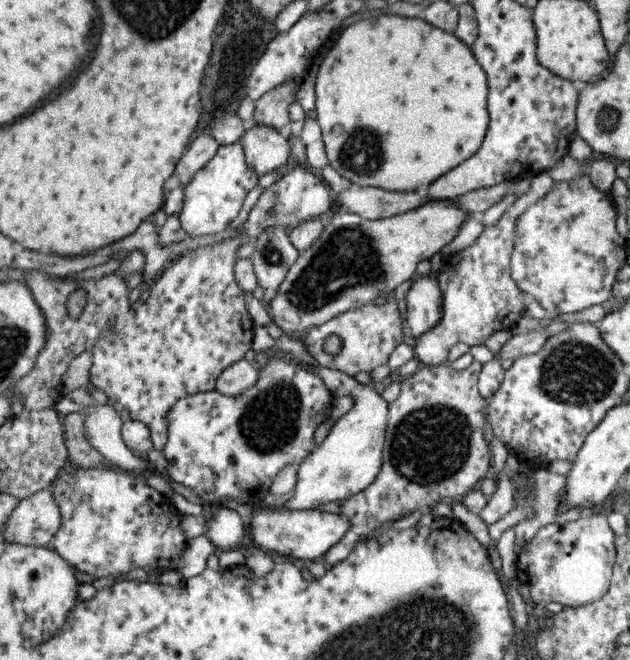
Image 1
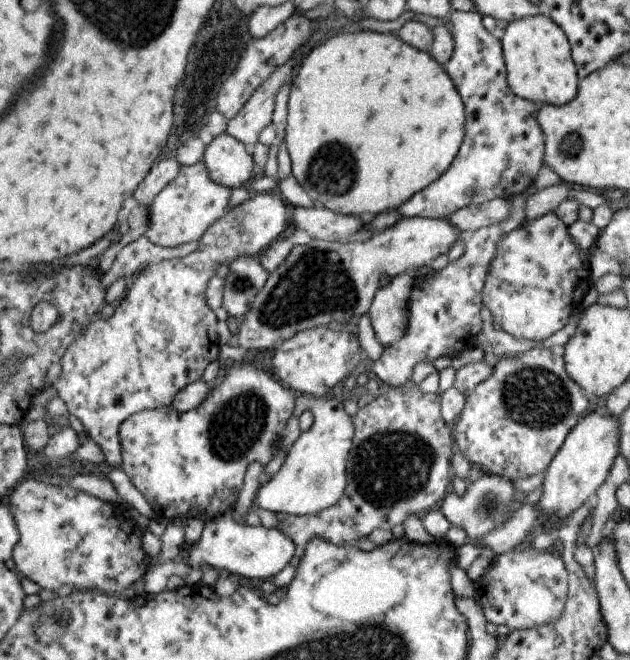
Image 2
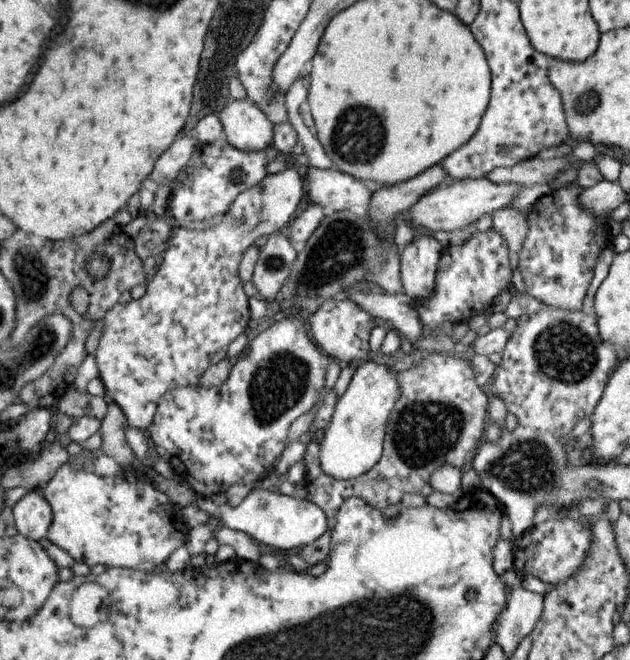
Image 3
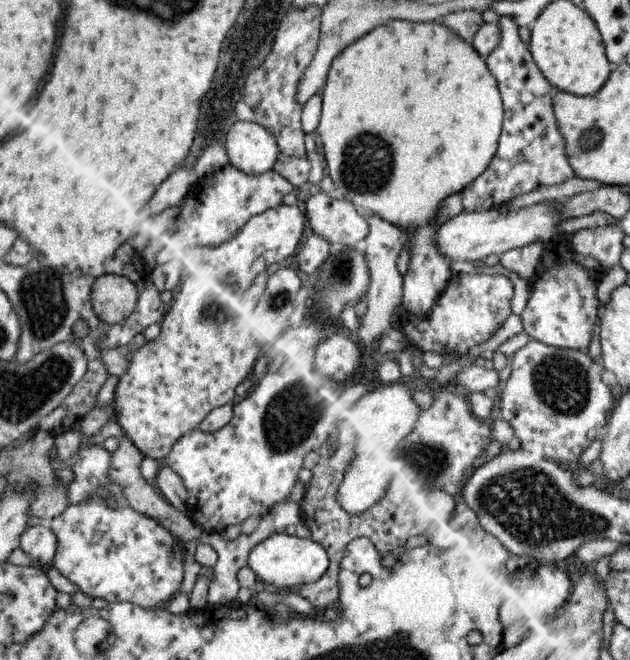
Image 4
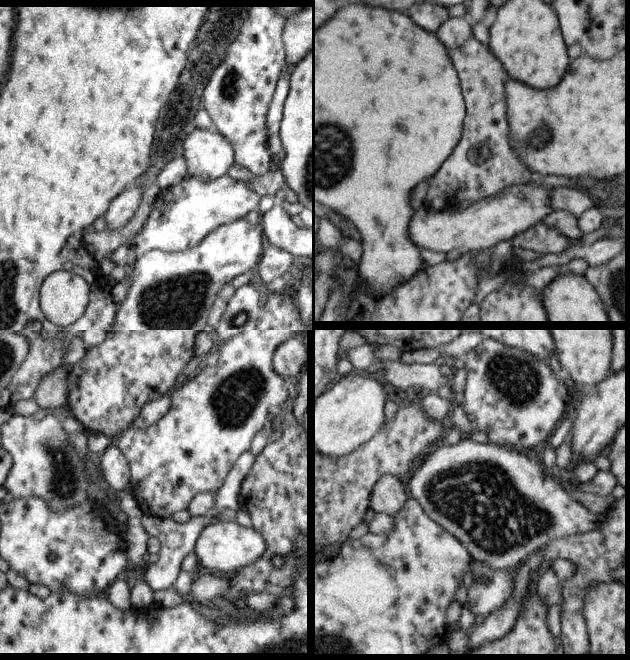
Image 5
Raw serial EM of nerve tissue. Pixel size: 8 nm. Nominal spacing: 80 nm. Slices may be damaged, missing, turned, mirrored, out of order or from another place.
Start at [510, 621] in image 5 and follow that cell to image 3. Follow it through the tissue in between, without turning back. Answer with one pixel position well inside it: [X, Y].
[518, 617]

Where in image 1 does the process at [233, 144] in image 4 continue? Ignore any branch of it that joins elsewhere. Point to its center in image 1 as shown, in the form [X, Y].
[264, 150]

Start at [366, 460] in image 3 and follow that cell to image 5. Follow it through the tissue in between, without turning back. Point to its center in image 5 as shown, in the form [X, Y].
[349, 414]

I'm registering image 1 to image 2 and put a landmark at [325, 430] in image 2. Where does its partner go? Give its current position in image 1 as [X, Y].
[362, 410]

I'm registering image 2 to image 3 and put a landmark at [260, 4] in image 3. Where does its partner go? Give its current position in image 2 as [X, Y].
[239, 34]

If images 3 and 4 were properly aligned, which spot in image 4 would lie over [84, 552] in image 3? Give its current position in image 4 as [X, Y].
[90, 583]

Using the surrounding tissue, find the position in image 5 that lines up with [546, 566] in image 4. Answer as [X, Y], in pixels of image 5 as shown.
[504, 564]

